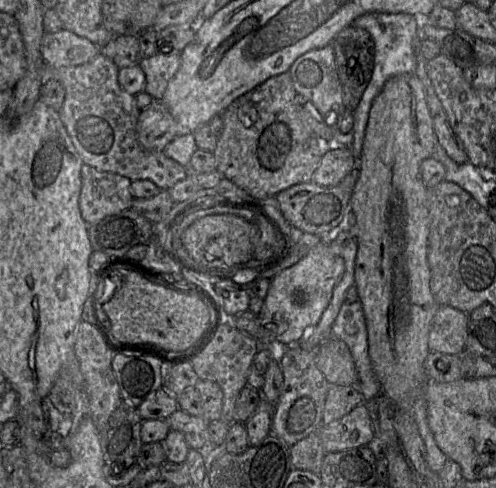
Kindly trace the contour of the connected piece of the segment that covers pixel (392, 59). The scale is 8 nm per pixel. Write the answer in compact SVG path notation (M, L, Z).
M369 13L356 18L351 25L367 30L375 43L375 62L372 78L354 112L353 141L350 145L350 149L354 157L359 160L366 134L369 113L375 98L390 78L398 75L414 74L416 71L417 55L420 53L420 19L406 13Z

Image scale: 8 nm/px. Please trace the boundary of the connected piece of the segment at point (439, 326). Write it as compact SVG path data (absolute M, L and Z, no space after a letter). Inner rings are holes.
M440 306L435 313L428 338L432 353L461 354L467 339L466 313L448 306Z

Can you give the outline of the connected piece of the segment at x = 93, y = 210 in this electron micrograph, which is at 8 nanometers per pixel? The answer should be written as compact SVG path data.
M83 164L81 182L79 208L86 223L96 223L131 207L132 181L127 177Z

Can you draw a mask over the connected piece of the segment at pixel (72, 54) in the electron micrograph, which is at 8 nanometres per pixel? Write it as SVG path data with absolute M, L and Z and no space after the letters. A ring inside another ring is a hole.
M62 29L55 33L46 32L41 42L41 52L48 66L54 68L84 64L102 49L87 38Z

